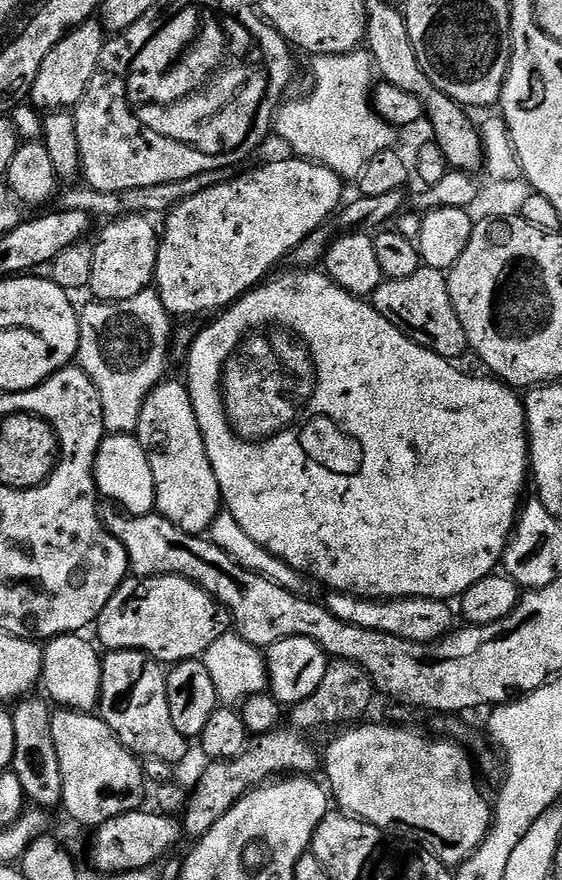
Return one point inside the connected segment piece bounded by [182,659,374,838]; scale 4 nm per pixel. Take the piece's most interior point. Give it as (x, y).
(346, 692)

